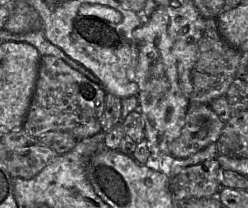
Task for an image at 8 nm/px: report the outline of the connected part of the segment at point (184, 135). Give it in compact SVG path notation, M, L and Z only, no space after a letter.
M190 103L181 134L170 146L172 157L189 157L216 143L224 124L208 105Z

